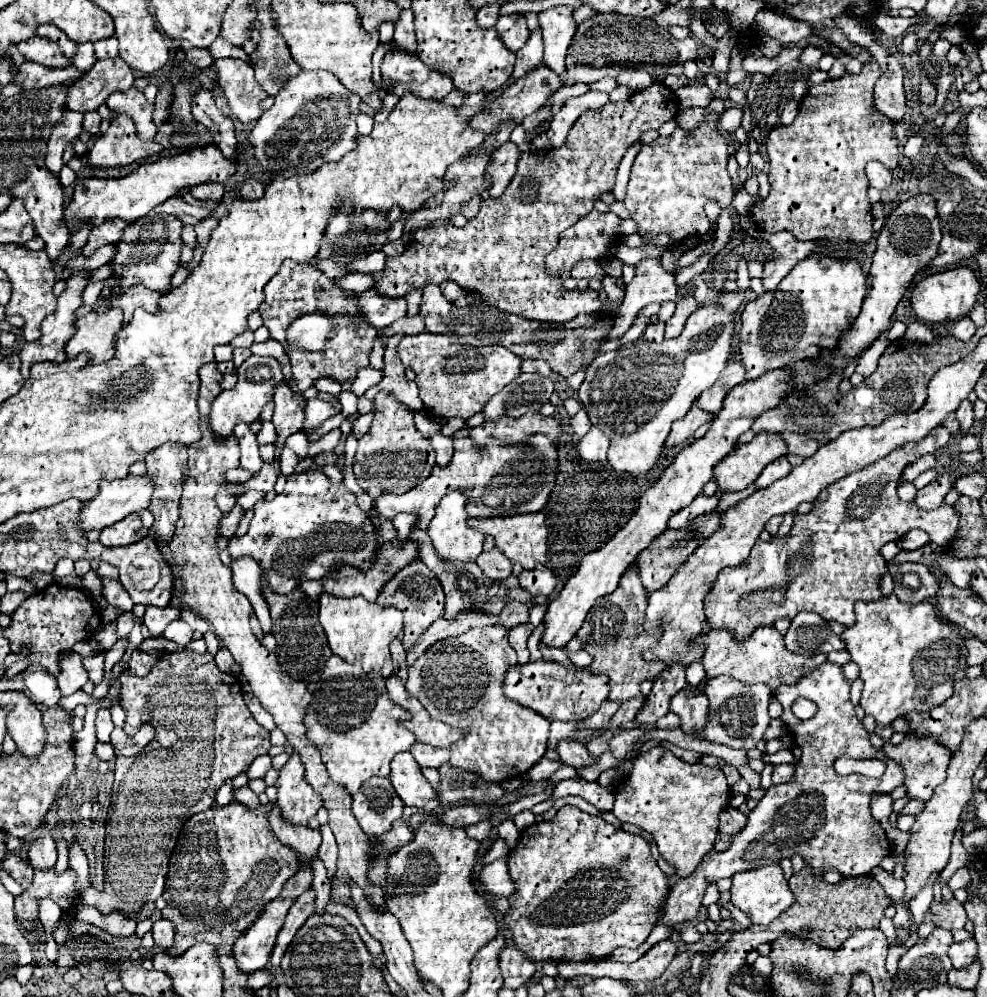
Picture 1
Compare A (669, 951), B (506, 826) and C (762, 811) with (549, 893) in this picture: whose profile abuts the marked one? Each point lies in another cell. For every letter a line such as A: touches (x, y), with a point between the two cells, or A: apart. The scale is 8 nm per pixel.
A: touches (583, 961)
B: touches (517, 842)
C: touches (660, 905)

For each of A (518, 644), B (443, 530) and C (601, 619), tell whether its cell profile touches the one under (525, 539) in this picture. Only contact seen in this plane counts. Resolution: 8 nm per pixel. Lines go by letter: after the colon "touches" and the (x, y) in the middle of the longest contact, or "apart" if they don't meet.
A: apart
B: touches (474, 529)
C: apart

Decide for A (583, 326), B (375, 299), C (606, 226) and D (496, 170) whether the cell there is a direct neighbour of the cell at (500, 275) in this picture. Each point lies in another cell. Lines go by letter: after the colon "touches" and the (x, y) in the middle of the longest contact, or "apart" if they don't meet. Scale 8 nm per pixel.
A: touches (538, 320)
B: touches (386, 296)
C: touches (557, 242)
D: touches (510, 179)

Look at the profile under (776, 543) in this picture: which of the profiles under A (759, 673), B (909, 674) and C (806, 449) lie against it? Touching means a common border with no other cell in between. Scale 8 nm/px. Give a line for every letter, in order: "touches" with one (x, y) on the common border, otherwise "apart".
A: touches (734, 637)
B: touches (854, 611)
C: apart

